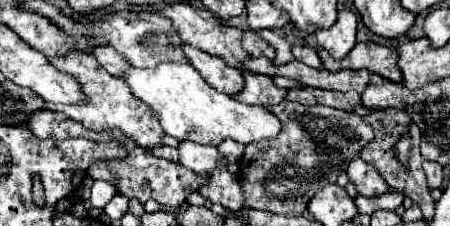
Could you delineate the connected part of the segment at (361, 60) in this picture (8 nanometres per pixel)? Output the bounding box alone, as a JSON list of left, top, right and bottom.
[319,43,403,83]

